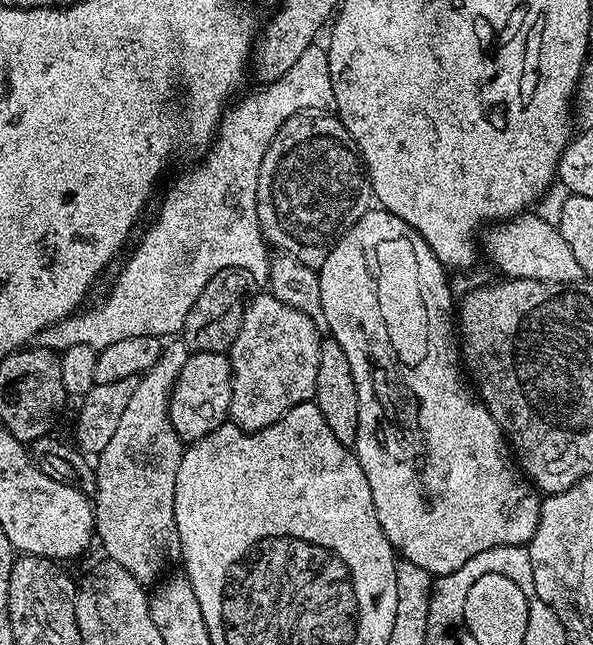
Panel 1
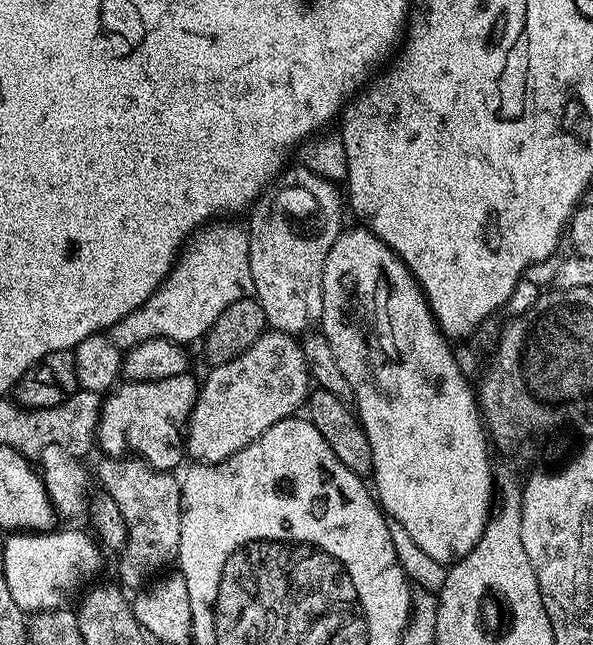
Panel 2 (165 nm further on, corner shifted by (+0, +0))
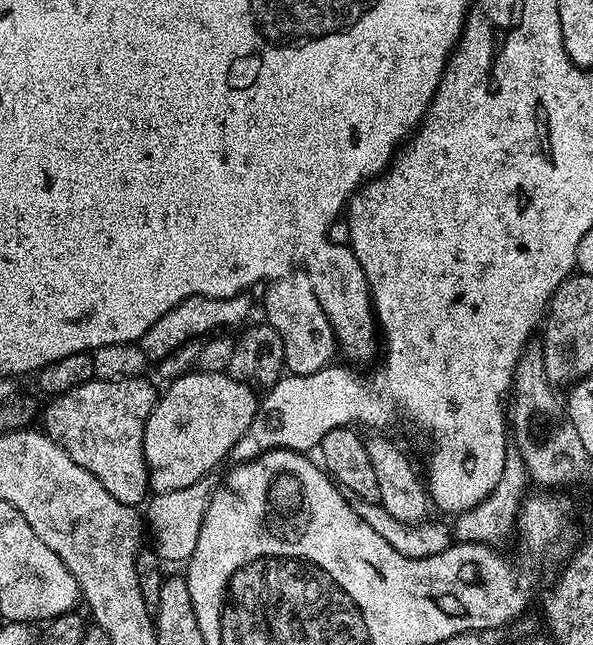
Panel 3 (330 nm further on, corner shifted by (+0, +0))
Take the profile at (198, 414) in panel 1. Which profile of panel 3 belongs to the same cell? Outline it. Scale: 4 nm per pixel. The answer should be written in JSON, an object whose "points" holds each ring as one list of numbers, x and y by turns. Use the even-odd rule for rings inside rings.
{"points":[[135,376,134,378,122,378,121,380,97,380,95,378,87,380,82,386,78,386,74,390,64,392,60,396,53,396,47,402,48,405,43,405,42,408,42,420,44,416,44,425,42,425,42,431,50,439,58,444,78,464,82,466,83,470,88,470,90,474,94,474,95,478,98,478,99,482,102,482,102,486,106,488,122,503,130,504,133,506,140,506,149,499,150,489,148,486,148,467,144,461,144,431,146,430,146,422,150,418,150,414,154,410,158,399,158,388,148,381,148,378,144,376]]}

